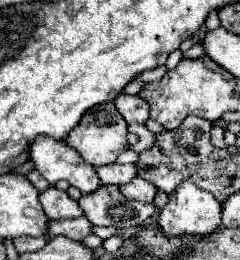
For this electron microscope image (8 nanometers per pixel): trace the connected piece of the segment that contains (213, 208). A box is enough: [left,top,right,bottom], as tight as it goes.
[158,181,222,237]

